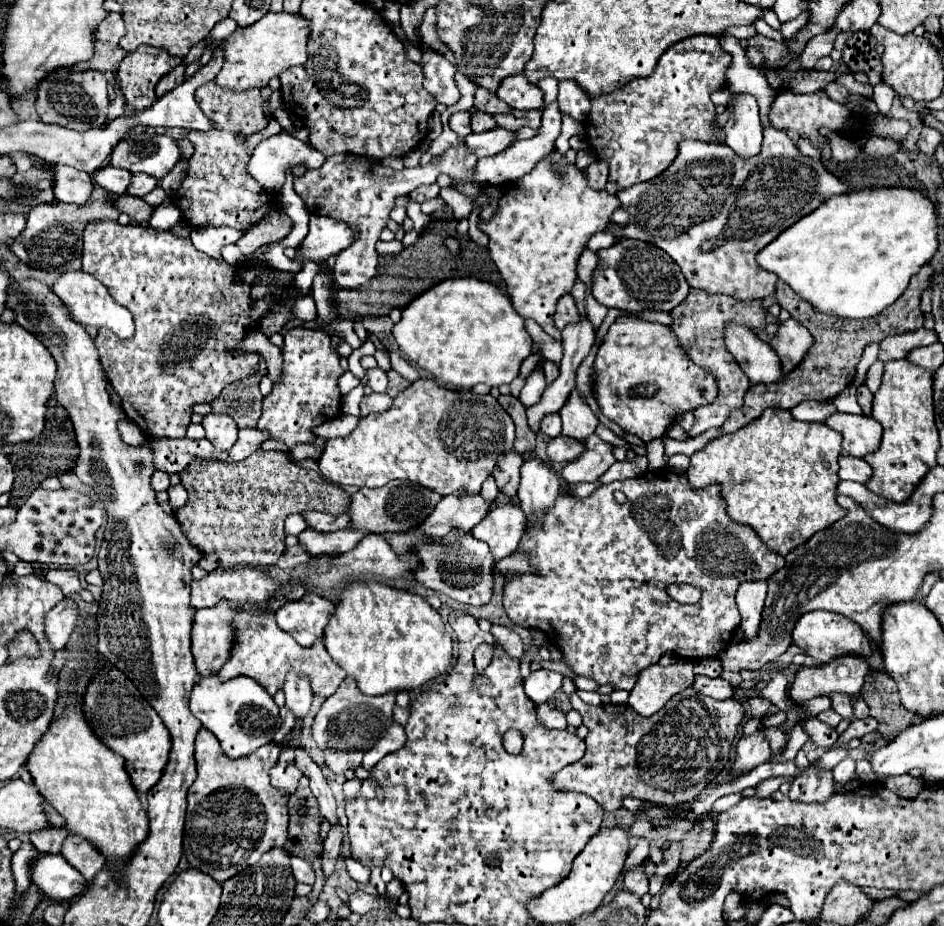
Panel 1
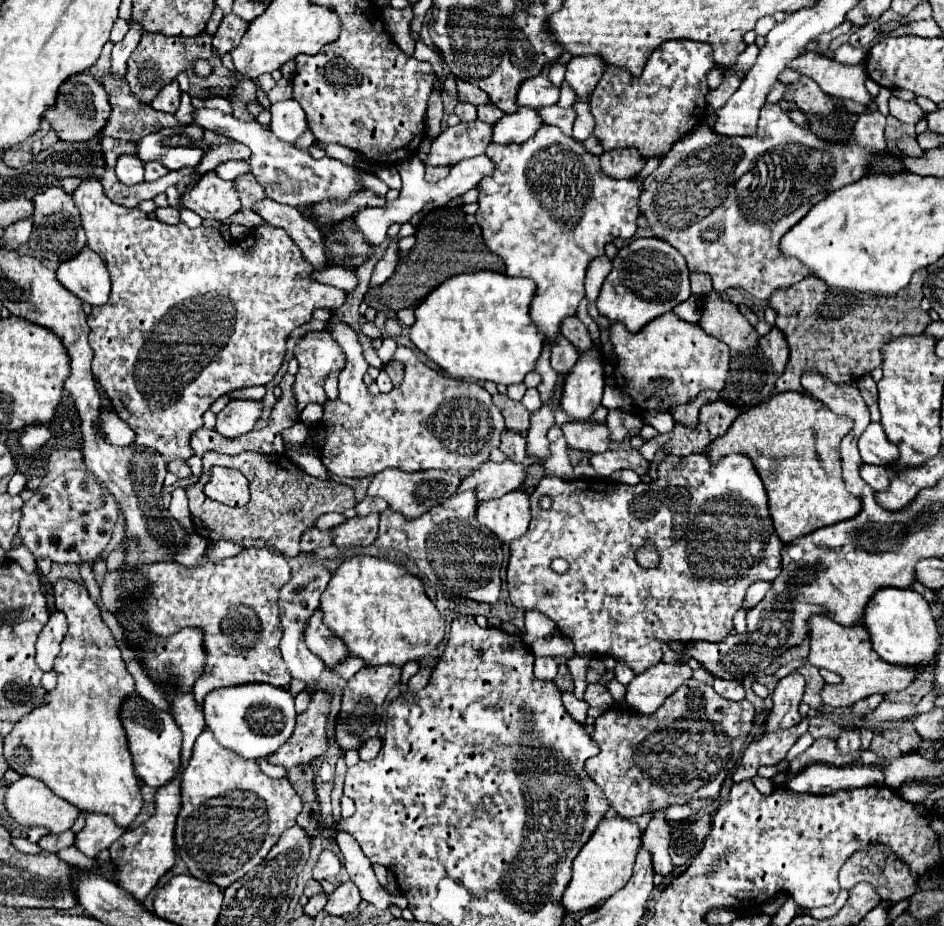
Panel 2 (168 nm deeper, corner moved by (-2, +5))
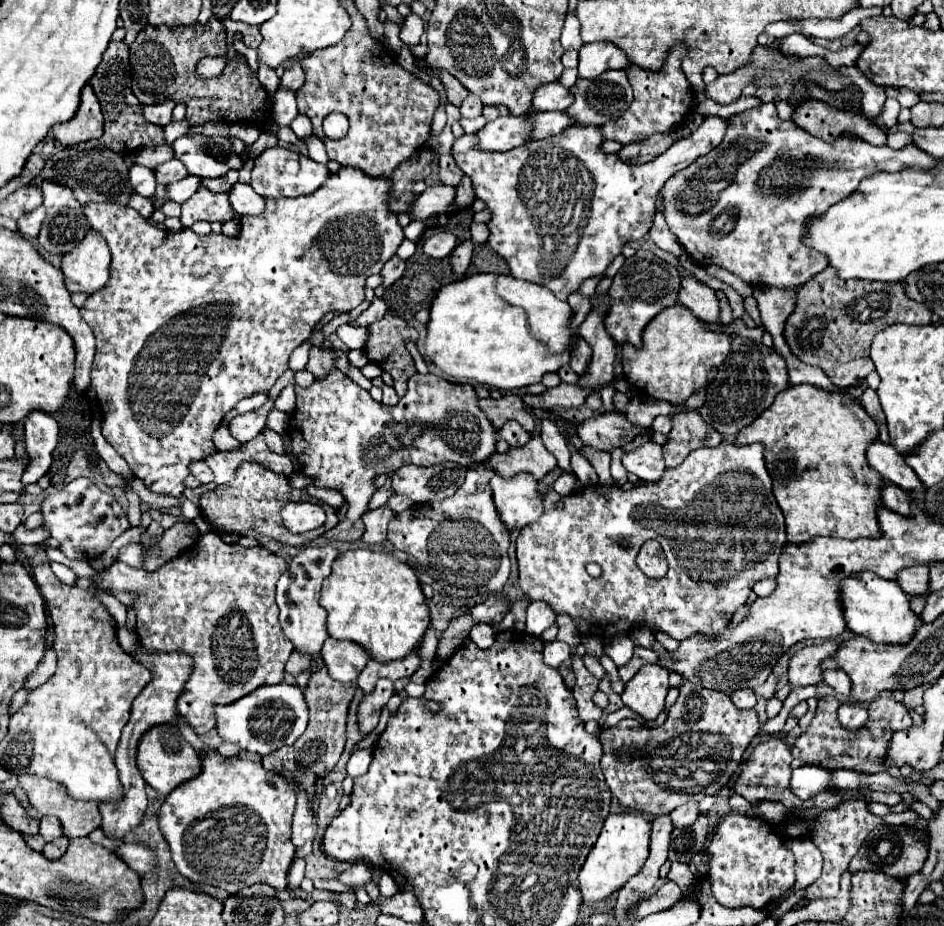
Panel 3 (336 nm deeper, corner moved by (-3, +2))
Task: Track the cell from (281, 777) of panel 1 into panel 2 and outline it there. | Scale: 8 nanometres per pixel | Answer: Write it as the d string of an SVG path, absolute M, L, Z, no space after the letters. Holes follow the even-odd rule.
M319 687L305 713L297 717L295 735L289 743L281 745L275 755L269 757L271 765L281 765L287 771L291 767L307 765L327 749L327 735L325 735L325 719L329 713L329 689Z

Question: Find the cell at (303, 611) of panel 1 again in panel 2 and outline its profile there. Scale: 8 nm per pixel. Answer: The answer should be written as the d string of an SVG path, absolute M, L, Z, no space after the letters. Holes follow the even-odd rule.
M315 609L313 615L307 619L303 639L305 639L307 647L325 661L327 667L331 667L333 663L337 663L337 659L343 659L345 655L349 655L349 651L345 651L345 645L341 643L341 639L337 639L325 627L321 609Z

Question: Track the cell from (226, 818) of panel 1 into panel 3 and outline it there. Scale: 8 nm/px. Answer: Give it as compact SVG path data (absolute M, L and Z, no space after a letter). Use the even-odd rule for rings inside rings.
M210 750L202 754L202 772L166 796L158 812L158 826L168 842L178 872L192 882L204 882L228 892L238 892L258 882L286 890L286 874L294 858L294 844L290 840L294 806L296 788L280 774L264 770L258 754L240 754L232 762L222 758L216 750Z

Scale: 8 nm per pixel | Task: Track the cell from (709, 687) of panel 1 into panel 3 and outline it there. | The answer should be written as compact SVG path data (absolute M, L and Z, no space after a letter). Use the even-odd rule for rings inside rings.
M736 690L730 694L732 702L738 706L738 708L754 708L756 706L756 696L752 690Z

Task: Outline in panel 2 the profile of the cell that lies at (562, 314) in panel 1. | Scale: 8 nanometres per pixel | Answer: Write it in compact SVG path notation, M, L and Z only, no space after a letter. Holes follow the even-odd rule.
M571 315L571 317L565 317L561 321L561 335L565 339L569 339L575 347L579 347L581 351L589 351L589 347L593 347L593 341L589 337L589 331L587 327L579 321L577 315Z

